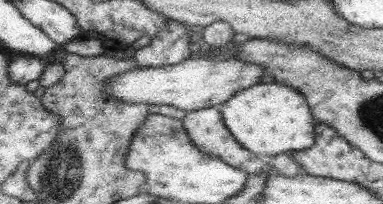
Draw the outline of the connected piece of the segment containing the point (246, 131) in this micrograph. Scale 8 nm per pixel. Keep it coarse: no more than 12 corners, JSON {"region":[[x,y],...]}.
{"region":[[257,83],[219,106],[233,137],[269,159],[309,149],[306,96]]}

